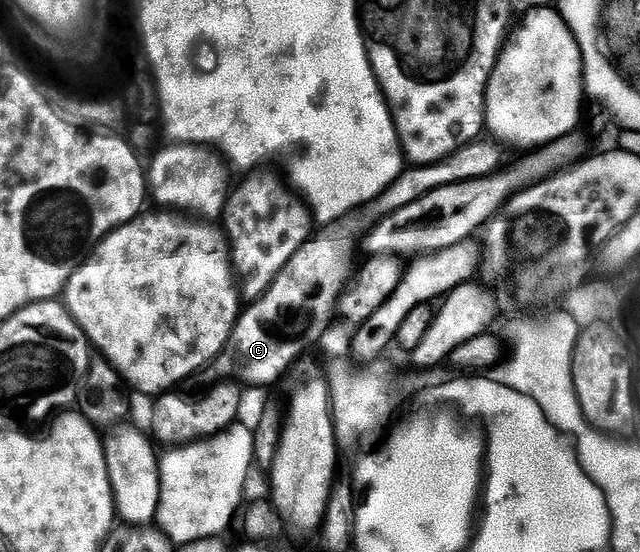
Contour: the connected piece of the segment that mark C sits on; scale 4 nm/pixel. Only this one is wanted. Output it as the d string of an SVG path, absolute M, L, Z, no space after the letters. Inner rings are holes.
M474 141L467 147L460 147L455 154L448 155L440 163L433 163L429 166L414 166L412 169L402 171L400 177L394 181L377 199L370 203L360 212L361 219L357 217L345 217L340 221L328 224L321 232L314 234L299 250L287 261L285 268L275 277L275 281L266 289L265 294L259 299L254 299L248 304L249 307L240 312L237 316L237 324L233 326L231 337L220 355L213 360L211 372L214 380L236 381L238 384L249 387L269 387L276 379L281 379L289 371L289 366L308 349L312 343L317 343L325 335L329 322L337 315L337 303L345 288L349 286L355 275L355 263L353 258L359 251L359 240L366 229L372 228L377 220L385 219L391 213L403 209L403 205L411 205L419 197L439 189L443 185L452 183L463 183L472 179L479 179L486 175L495 175L499 170L497 155L489 151L489 147L482 141ZM485 155L482 163L477 163L477 158Z

